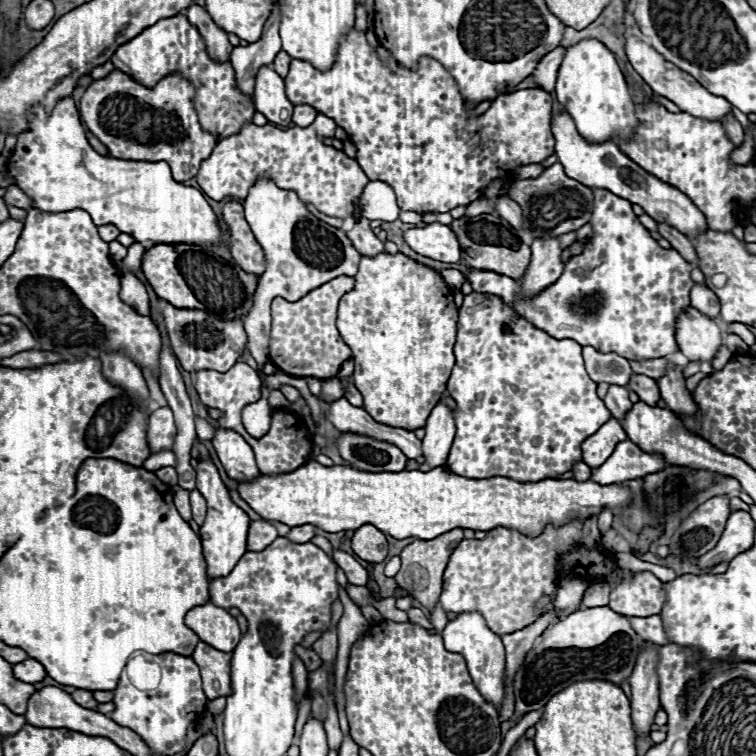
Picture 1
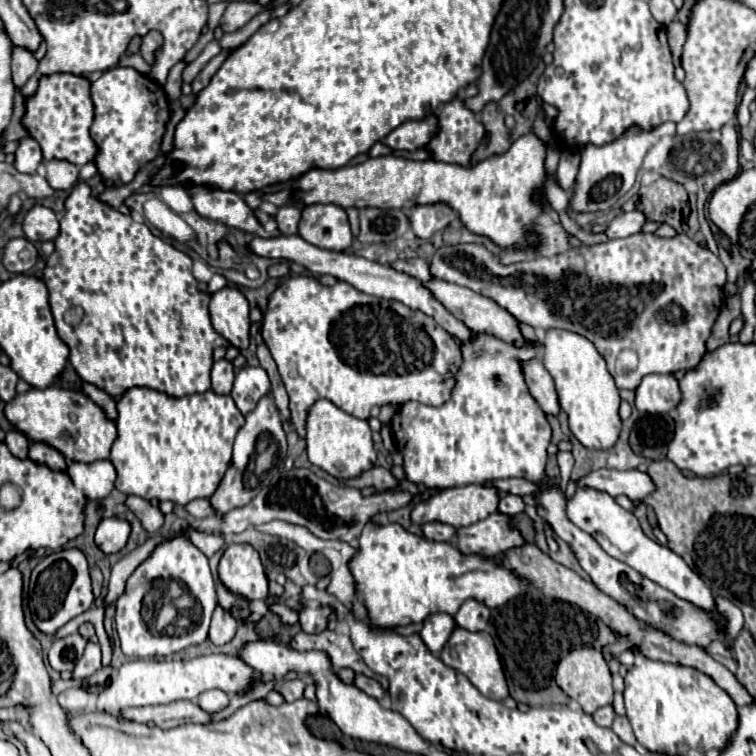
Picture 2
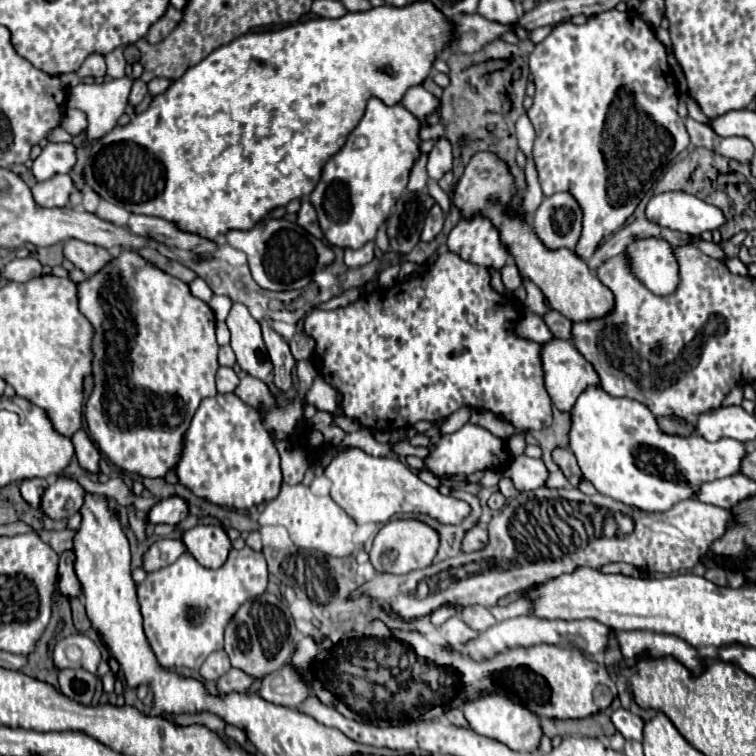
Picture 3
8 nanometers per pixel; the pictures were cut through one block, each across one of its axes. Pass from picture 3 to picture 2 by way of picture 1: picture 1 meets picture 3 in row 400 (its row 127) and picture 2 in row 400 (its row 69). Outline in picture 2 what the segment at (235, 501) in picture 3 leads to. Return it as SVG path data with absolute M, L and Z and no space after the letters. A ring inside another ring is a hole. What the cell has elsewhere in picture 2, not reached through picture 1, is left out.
M128 388L116 400L118 438L112 446L110 462L118 478L116 488L146 500L172 500L180 506L194 498L208 498L224 476L236 432L244 416L230 396L216 396L212 390L174 398L152 388Z

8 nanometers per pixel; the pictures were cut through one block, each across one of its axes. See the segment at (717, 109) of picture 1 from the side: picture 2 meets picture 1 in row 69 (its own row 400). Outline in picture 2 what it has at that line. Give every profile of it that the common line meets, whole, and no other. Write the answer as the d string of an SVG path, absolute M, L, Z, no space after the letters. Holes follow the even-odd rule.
M648 374L636 386L634 404L640 412L662 414L676 408L680 402L680 392L676 378L670 374Z

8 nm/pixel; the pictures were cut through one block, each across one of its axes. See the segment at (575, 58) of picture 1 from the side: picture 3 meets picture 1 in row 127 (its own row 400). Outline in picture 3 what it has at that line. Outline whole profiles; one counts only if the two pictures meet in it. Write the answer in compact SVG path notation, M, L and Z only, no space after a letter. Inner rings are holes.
M588 386L578 396L570 412L568 440L570 440L570 450L574 452L584 478L590 480L600 494L606 494L622 504L630 504L646 512L664 512L672 508L678 500L694 498L702 482L738 474L740 460L744 458L744 444L732 438L708 442L698 434L682 438L660 432L654 414L644 404L632 398L608 396L602 390L602 386Z

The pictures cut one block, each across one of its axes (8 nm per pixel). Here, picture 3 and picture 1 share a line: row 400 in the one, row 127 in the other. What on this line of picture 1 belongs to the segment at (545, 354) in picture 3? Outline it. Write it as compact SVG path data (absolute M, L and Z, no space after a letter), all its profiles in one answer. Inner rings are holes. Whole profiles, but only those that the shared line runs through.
M566 112L552 118L552 132L556 138L558 160L570 178L574 178L574 180L578 180L590 188L592 186L606 188L612 194L626 198L632 204L642 206L650 218L676 228L680 234L684 234L688 238L696 238L708 230L704 214L692 204L692 200L688 196L684 196L674 186L650 176L646 170L636 166L636 162L632 162L624 152L620 152L620 148L616 144L612 144L612 142L604 142L604 144L586 142L578 134L572 118Z

